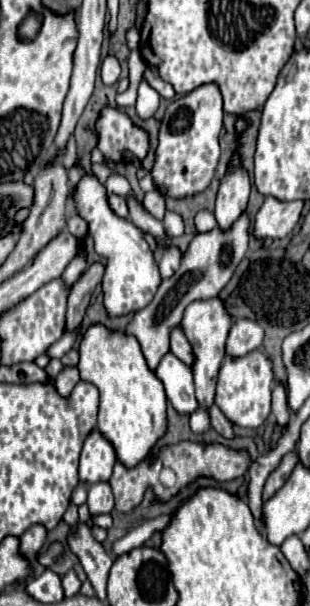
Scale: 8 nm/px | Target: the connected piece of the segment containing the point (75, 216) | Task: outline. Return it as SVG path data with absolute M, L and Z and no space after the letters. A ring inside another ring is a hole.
M71 213L69 215L69 223L67 223L69 231L75 235L75 237L83 237L87 233L87 221L83 217L79 217L79 213Z

